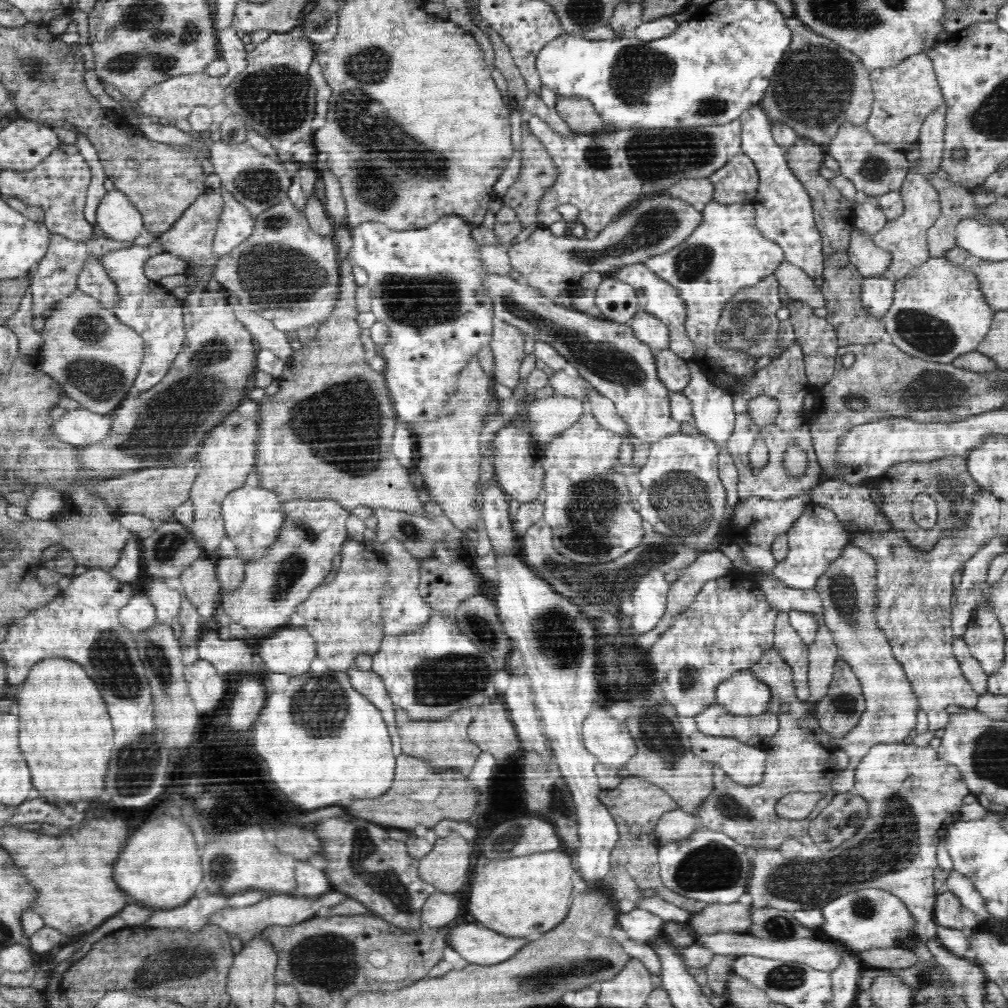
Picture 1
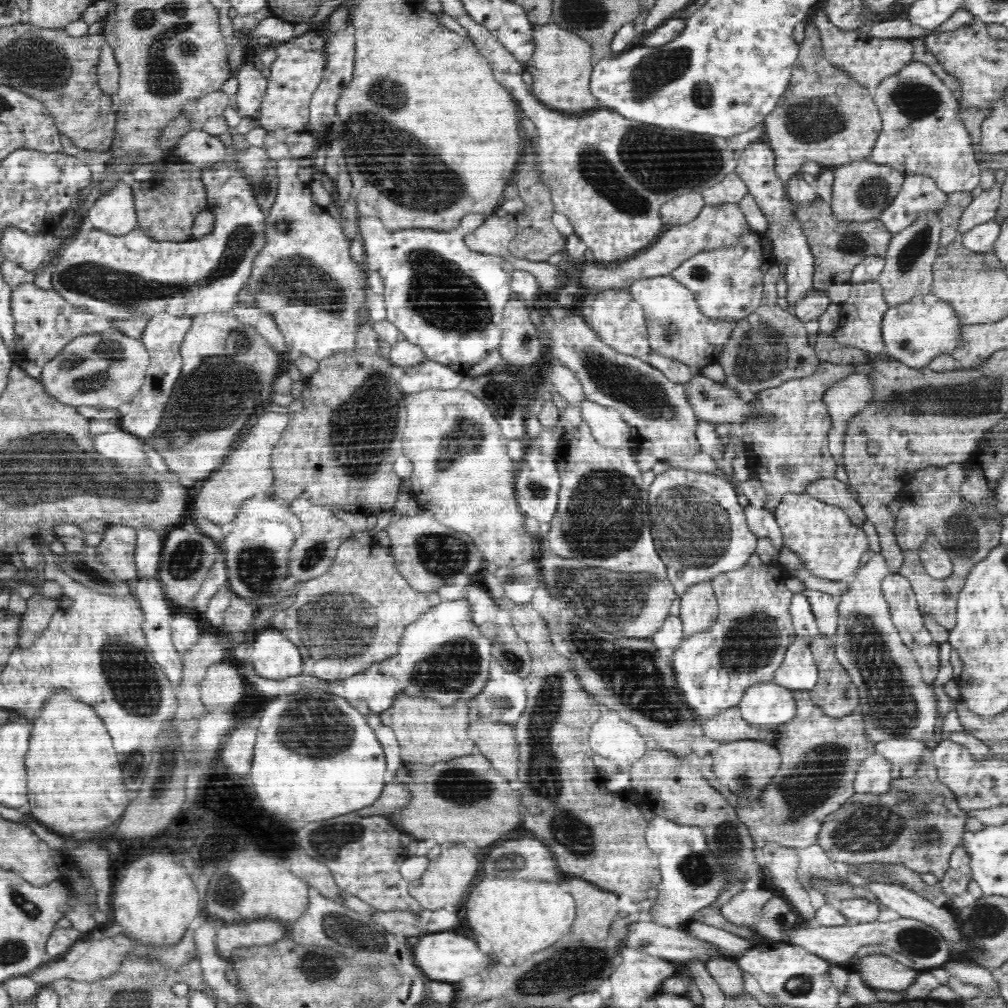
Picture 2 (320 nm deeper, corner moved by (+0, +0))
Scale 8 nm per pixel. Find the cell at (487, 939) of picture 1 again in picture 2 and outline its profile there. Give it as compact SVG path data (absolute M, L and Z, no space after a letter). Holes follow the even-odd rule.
M452 932L426 933L419 937L419 942L412 949L415 965L420 967L430 981L440 980L454 985L466 976L481 974L494 962L488 954L480 952L476 941L466 936L456 936Z

